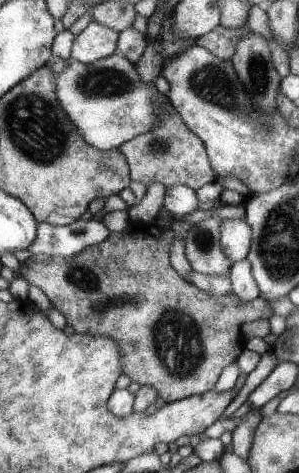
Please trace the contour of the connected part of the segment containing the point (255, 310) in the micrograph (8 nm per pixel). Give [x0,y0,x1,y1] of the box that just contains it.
[17,223,274,405]

